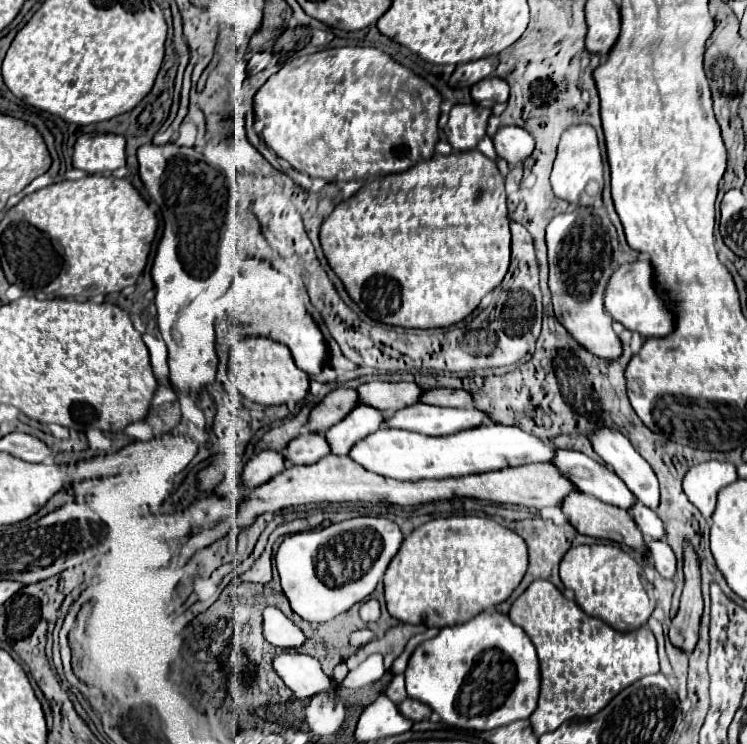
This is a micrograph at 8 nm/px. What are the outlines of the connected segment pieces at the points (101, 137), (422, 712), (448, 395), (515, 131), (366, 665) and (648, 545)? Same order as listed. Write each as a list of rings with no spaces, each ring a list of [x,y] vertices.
[[[97,134],[97,136],[81,136],[75,144],[73,166],[85,170],[89,174],[97,172],[113,172],[127,164],[125,154],[127,140],[115,134]]]
[[[405,698],[401,704],[399,704],[399,712],[403,716],[407,716],[409,720],[417,722],[417,720],[427,720],[431,716],[431,708],[423,702],[417,702],[417,700],[411,700],[411,698]]]
[[[429,388],[419,398],[423,404],[431,406],[449,406],[449,408],[467,408],[471,406],[471,396],[465,390],[453,390],[453,388]]]
[[[519,126],[501,128],[493,136],[493,142],[495,142],[495,148],[497,148],[499,156],[505,158],[511,164],[527,160],[533,154],[533,148],[535,148],[535,138]]]
[[[371,654],[365,662],[361,662],[355,670],[351,670],[345,676],[343,688],[363,688],[363,686],[369,686],[369,684],[377,682],[383,674],[385,674],[383,656]]]
[[[645,540],[645,554],[649,556],[649,562],[655,566],[655,570],[663,578],[673,578],[673,574],[675,574],[675,554],[667,546],[665,540]]]

